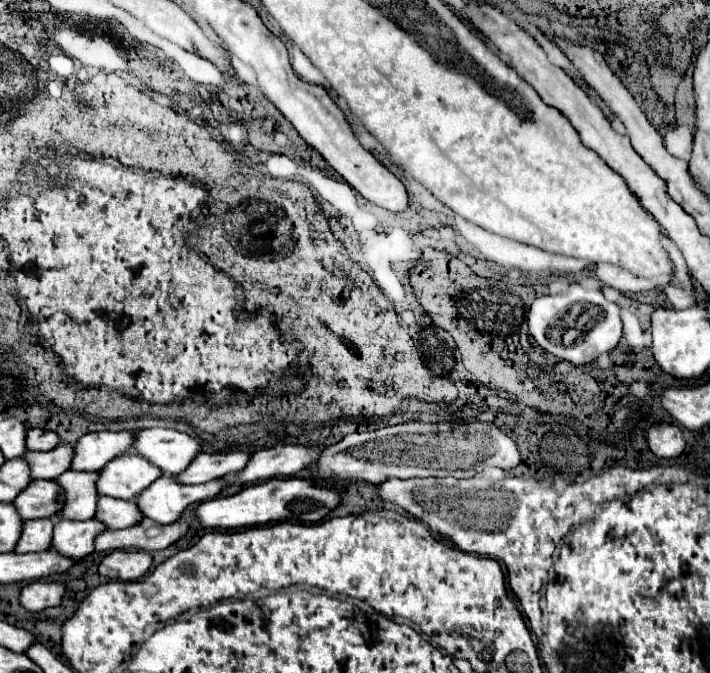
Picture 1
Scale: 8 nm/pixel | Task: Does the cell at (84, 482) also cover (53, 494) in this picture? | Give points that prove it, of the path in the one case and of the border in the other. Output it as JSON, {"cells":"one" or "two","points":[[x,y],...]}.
{"cells":"two","points":[[57,480],[59,482],[59,485],[61,485],[65,492],[64,507],[63,510],[60,510],[57,519]]}

